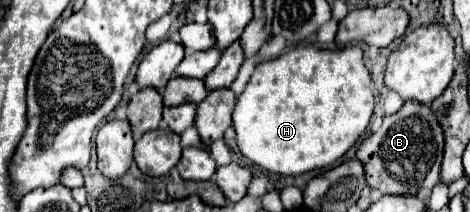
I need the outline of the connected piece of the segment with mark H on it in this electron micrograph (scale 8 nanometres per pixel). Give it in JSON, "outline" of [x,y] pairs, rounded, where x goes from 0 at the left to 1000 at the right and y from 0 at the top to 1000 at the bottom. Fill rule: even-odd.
{"outline":[[[655,212],[617,231],[591,278],[545,307],[519,439],[506,458],[494,580],[519,741],[570,807],[596,825],[634,825],[719,759],[783,599],[796,486],[791,363],[774,307],[774,241],[762,212],[740,212],[711,241]]]}

